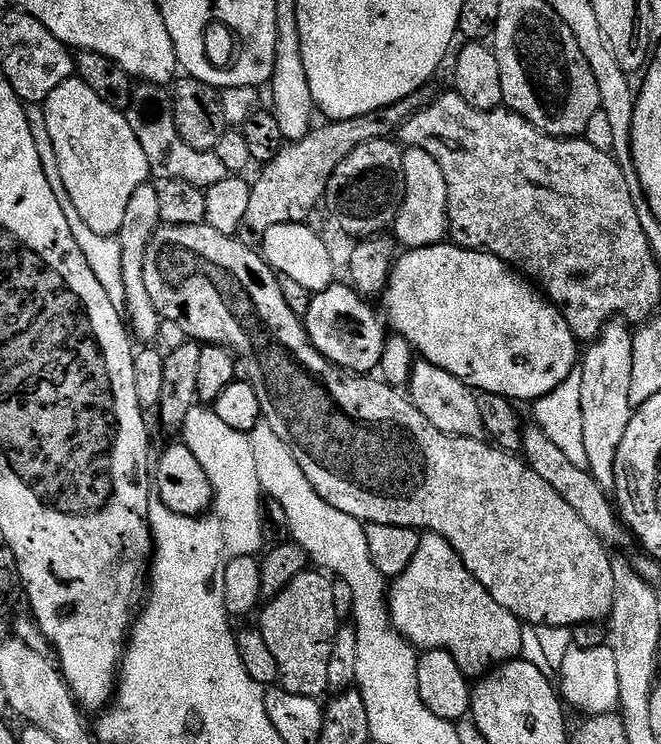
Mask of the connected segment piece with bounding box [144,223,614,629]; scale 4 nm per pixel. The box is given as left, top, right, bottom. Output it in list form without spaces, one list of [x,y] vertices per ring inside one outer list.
[[[206,223],[194,226],[165,224],[156,229],[148,243],[144,277],[150,302],[154,302],[161,320],[178,322],[178,326],[182,326],[184,335],[189,341],[199,342],[201,345],[217,344],[231,349],[243,363],[244,360],[248,363],[246,376],[254,386],[254,394],[258,394],[263,423],[268,424],[270,430],[274,430],[274,434],[282,438],[282,442],[286,442],[298,466],[302,466],[302,474],[310,478],[310,486],[314,486],[314,490],[318,490],[321,498],[330,502],[334,510],[342,510],[342,514],[350,514],[350,518],[359,520],[365,525],[406,526],[444,536],[446,542],[450,542],[450,546],[454,546],[454,550],[462,558],[466,570],[474,574],[476,581],[492,595],[494,602],[498,602],[498,606],[506,606],[506,610],[510,610],[510,614],[514,614],[525,625],[549,624],[571,629],[576,624],[607,621],[614,606],[613,557],[608,556],[609,549],[600,541],[598,534],[594,534],[594,530],[590,530],[590,526],[582,522],[581,516],[543,478],[538,478],[538,474],[534,474],[531,466],[524,463],[519,455],[506,452],[492,442],[446,434],[438,430],[438,426],[430,426],[430,422],[422,418],[420,411],[414,407],[411,399],[401,389],[394,388],[384,383],[383,379],[373,378],[368,374],[348,372],[345,368],[339,368],[338,365],[328,361],[310,342],[303,319],[296,316],[294,310],[290,310],[290,306],[286,306],[286,298],[283,297],[280,286],[280,276],[266,263],[259,251],[247,247],[236,236],[219,233]]]

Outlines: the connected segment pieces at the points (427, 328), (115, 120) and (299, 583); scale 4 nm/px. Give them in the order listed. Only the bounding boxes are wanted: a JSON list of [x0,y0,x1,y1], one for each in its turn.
[[382,242,578,402],[42,78,150,236],[258,570,338,697]]

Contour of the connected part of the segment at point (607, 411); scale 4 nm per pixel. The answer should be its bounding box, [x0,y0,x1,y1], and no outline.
[578,318,633,494]

